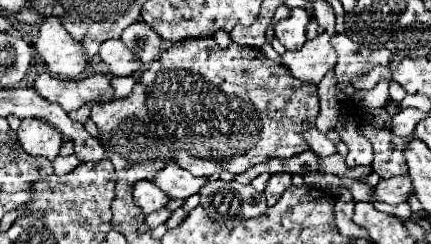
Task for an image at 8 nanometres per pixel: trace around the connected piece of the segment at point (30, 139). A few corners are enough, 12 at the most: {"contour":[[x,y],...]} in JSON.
{"contour":[[22,120],[18,142],[30,156],[54,160],[62,134],[42,120]]}

